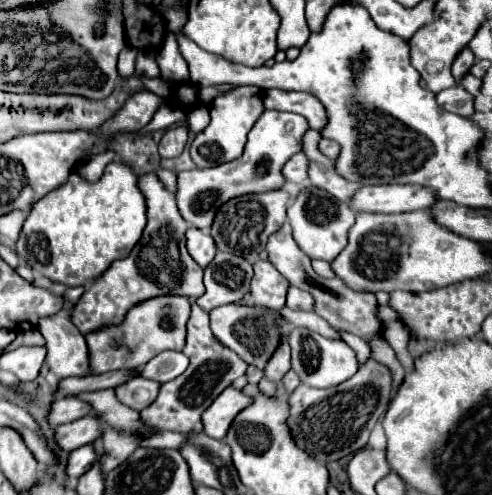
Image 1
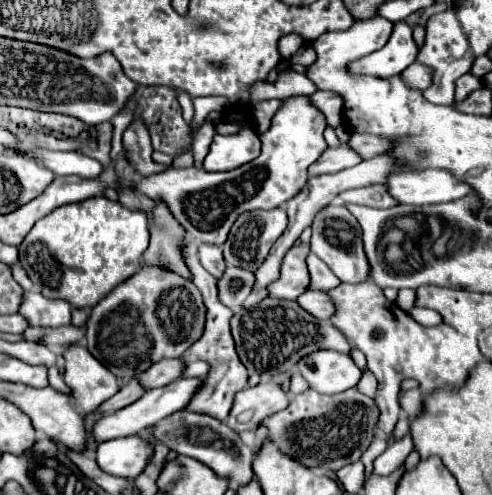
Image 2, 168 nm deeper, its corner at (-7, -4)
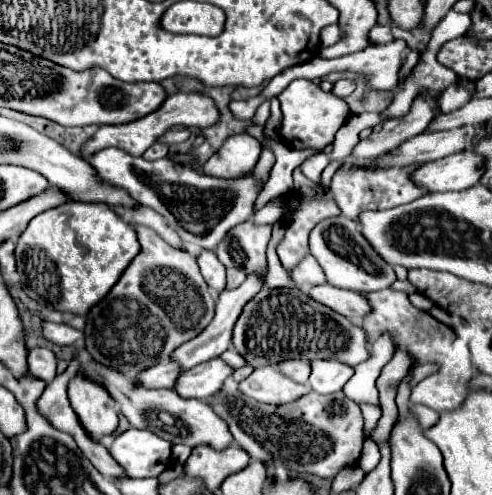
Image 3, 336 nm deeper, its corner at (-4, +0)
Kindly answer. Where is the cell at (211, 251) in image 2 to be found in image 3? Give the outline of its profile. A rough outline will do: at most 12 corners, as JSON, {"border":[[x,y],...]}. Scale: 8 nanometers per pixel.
{"border":[[202,250],[198,266],[206,284],[222,292],[226,268],[214,252]]}

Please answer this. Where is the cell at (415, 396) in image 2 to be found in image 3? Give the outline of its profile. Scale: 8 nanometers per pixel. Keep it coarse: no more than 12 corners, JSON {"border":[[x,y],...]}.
{"border":[[412,404],[422,430],[434,426],[438,416],[436,410],[420,404]]}

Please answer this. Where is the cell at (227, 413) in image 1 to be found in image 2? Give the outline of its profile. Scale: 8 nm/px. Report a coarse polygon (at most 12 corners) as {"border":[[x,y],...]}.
{"border":[[281,382],[243,388],[227,426],[255,430],[259,422],[289,406]]}

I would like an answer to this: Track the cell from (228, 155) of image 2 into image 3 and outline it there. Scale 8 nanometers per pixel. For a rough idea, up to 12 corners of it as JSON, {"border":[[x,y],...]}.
{"border":[[236,134],[202,164],[216,178],[240,178],[256,166],[262,146]]}

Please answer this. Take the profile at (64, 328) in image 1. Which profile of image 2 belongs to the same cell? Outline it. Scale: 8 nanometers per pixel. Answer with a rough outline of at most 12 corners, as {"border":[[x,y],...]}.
{"border":[[87,348],[65,350],[63,378],[81,414],[121,382]]}

